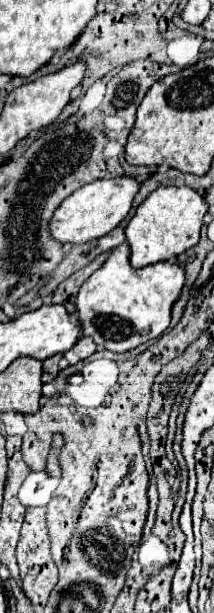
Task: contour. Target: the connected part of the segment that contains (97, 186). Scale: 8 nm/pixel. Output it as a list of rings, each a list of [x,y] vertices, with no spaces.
[[[131,175],[97,179],[93,183],[83,185],[73,195],[69,195],[51,219],[51,233],[61,243],[87,243],[111,233],[131,211],[133,199],[139,191],[139,181]]]

